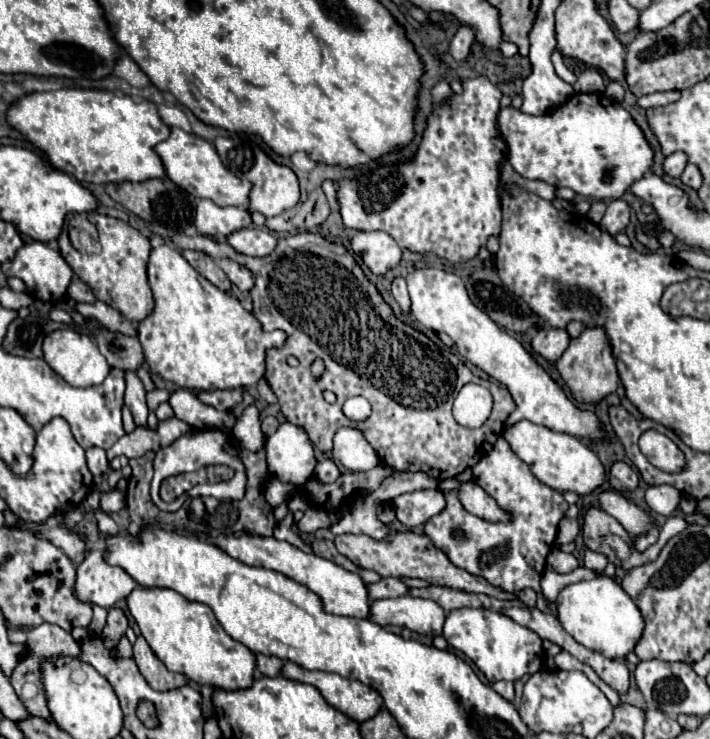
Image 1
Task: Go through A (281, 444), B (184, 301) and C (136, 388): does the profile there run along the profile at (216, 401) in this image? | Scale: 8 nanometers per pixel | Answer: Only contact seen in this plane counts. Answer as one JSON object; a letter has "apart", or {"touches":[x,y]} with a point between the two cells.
{"A":"apart","B":{"touches":[224,389]},"C":"apart"}

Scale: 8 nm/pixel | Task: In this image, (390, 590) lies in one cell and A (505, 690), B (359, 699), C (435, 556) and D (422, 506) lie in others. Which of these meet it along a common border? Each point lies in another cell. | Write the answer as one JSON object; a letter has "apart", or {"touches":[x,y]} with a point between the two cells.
{"A":"apart","B":"apart","C":{"touches":[391,576]},"D":"apart"}

